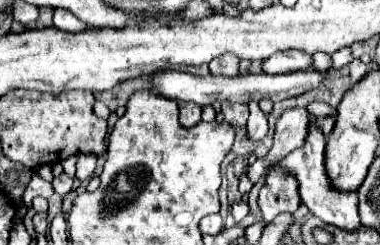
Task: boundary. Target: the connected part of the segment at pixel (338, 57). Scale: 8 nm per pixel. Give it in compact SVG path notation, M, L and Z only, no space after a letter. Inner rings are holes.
M350 47L342 48L332 54L332 67L335 69L340 69L350 63L353 60L353 55Z

